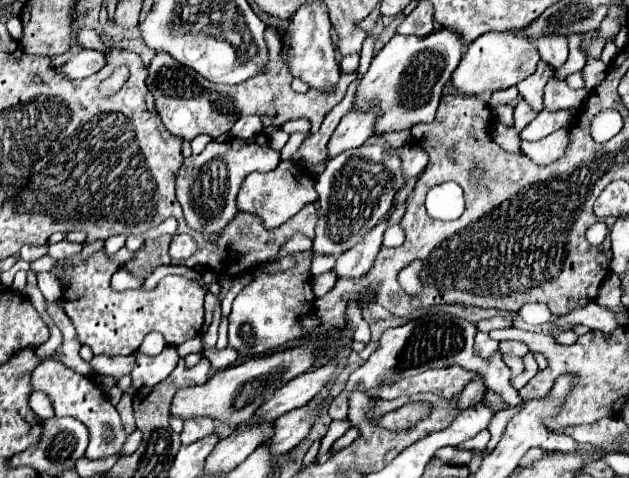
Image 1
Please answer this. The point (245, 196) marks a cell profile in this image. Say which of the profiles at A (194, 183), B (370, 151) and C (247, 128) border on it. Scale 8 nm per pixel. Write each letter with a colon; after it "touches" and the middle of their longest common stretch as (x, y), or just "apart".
A: touches (247, 176)
B: touches (314, 189)
C: apart

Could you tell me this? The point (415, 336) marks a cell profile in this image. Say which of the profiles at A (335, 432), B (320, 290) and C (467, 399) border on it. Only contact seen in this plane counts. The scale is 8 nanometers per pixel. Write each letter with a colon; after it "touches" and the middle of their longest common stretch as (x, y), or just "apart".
A: touches (340, 419)
B: apart
C: touches (483, 379)

